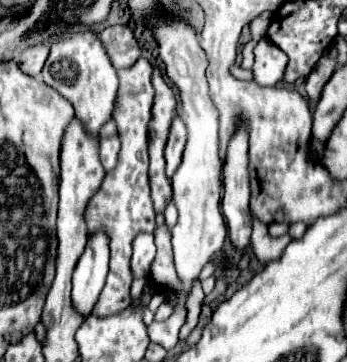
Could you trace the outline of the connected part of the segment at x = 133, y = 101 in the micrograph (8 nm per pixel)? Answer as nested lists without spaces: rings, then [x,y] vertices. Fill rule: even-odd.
[[[139,59],[129,69],[119,69],[119,91],[113,109],[113,121],[117,125],[117,133],[121,139],[121,153],[117,159],[117,167],[105,173],[105,179],[99,191],[91,197],[89,207],[85,209],[83,217],[87,221],[87,233],[93,235],[97,231],[105,231],[109,237],[111,249],[111,263],[107,283],[101,291],[101,303],[93,307],[93,313],[99,317],[119,313],[131,303],[129,287],[133,281],[129,259],[131,259],[131,243],[139,233],[153,233],[155,231],[155,211],[153,201],[149,195],[149,155],[147,155],[147,125],[151,121],[151,107],[153,107],[153,85],[151,85],[151,63],[147,59]]]

